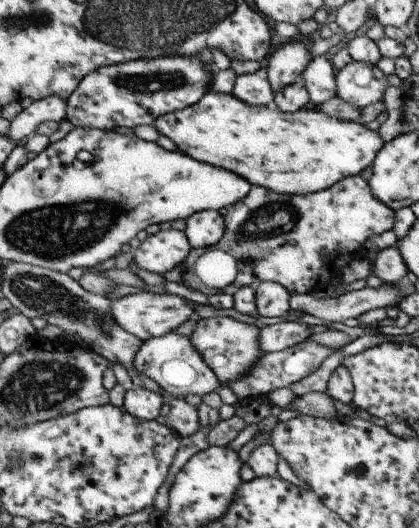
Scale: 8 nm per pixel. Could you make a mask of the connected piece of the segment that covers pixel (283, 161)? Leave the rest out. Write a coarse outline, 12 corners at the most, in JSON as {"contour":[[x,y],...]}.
{"contour":[[208,92],[151,126],[251,186],[359,175],[375,131],[311,106]]}

